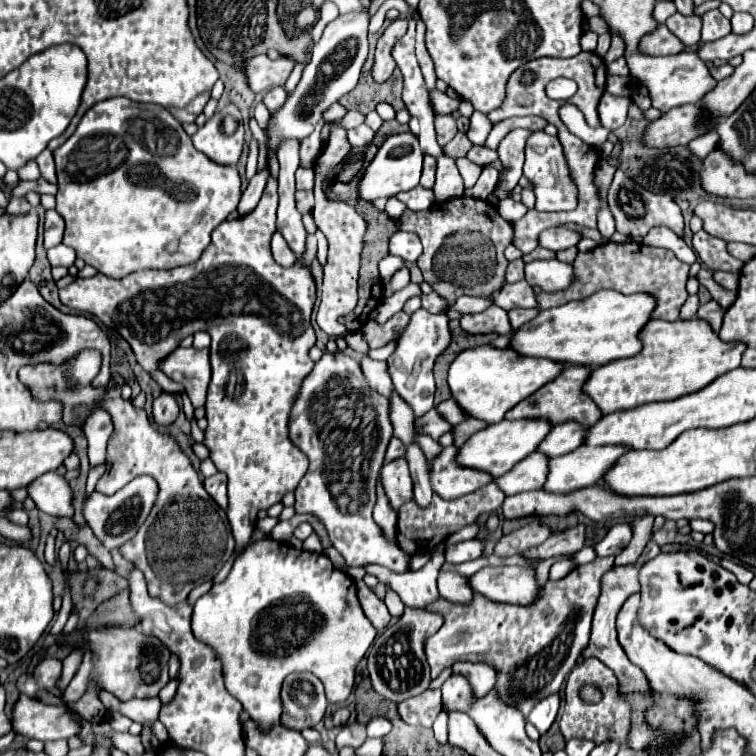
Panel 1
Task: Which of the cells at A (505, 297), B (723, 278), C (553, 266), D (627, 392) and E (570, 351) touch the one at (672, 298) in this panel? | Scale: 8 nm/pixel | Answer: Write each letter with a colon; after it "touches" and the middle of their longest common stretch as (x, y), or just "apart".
A: touches (535, 300)
B: apart
C: touches (567, 287)
D: touches (664, 320)
E: touches (607, 289)

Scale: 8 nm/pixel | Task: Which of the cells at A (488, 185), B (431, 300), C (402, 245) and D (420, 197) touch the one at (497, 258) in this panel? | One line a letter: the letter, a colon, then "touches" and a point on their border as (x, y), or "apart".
A: touches (475, 197)
B: touches (442, 297)
C: touches (417, 236)
D: touches (419, 210)

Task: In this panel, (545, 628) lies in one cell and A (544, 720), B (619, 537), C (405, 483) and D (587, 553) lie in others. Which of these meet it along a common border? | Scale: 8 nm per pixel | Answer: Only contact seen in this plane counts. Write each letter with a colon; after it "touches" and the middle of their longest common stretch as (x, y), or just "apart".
A: touches (540, 700)
B: touches (605, 555)
C: apart
D: touches (585, 563)

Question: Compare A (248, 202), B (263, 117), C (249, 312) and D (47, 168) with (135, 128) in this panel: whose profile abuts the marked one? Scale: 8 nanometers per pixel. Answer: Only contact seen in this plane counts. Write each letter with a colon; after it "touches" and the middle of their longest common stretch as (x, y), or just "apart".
A: touches (239, 201)
B: apart
C: touches (166, 268)
D: touches (54, 167)

